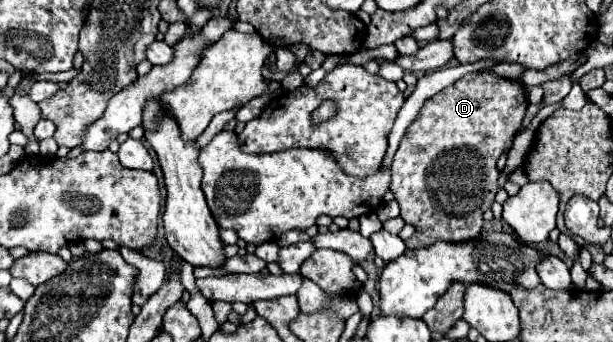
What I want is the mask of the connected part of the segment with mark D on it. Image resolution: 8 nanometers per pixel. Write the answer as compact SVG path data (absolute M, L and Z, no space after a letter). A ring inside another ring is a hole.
M476 73L464 75L424 103L418 119L404 133L392 163L390 189L400 203L400 217L416 227L416 233L406 241L408 249L428 247L436 241L468 243L480 237L482 215L490 209L496 195L496 161L512 147L514 135L522 127L526 107L526 91L522 85L496 75Z

